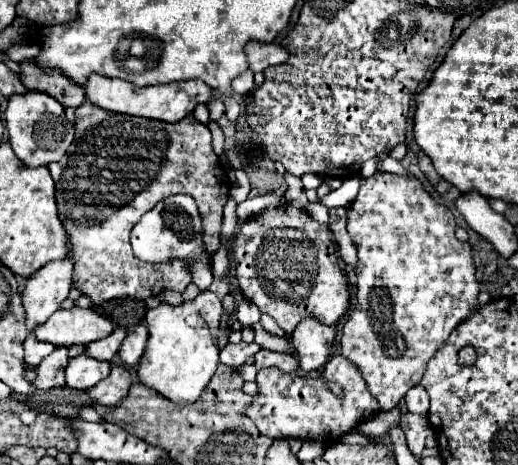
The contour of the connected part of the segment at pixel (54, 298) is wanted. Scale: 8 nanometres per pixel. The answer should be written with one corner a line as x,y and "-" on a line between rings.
57,259
33,273
21,293
27,313
27,327
47,321
67,299
73,287
73,261

